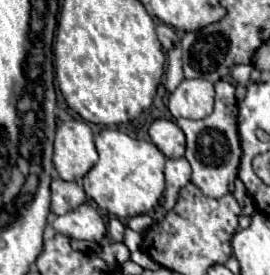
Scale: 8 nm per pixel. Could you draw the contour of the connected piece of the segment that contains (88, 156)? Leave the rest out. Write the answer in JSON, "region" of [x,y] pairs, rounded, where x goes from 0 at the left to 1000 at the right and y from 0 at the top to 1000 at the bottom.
{"region":[[[256,436],[211,458],[196,596],[233,655],[300,655],[359,589],[344,480],[307,436]]]}

